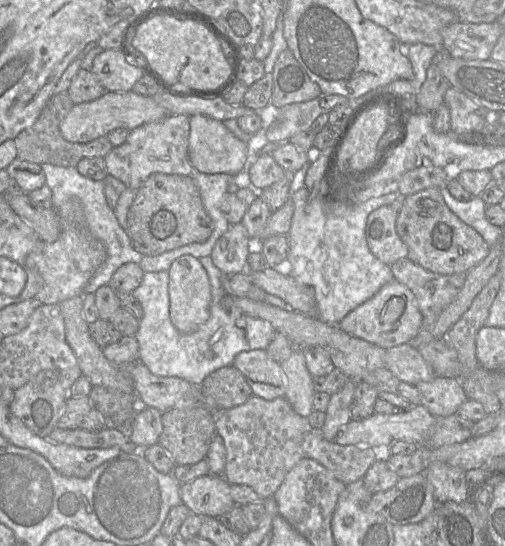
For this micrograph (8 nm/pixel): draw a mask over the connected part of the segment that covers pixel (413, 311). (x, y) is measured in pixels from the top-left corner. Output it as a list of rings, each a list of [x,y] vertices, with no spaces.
[[[392,279],[374,296],[349,312],[337,325],[351,336],[388,349],[417,337],[422,329],[423,317],[411,290],[396,279]]]

